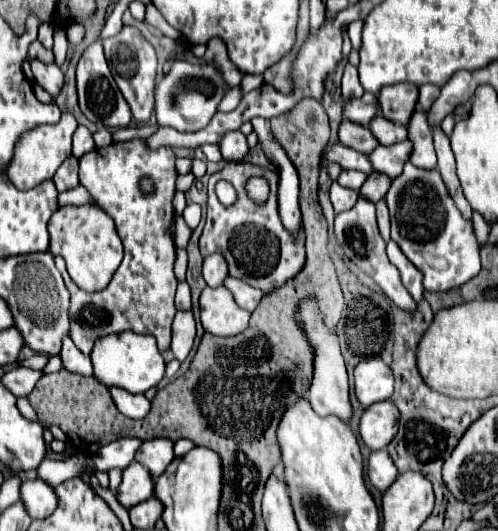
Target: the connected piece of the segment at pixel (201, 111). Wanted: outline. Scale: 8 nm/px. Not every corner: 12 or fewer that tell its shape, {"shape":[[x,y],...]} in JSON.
{"shape":[[175,61],[155,85],[159,125],[207,127],[225,95],[213,67]]}

